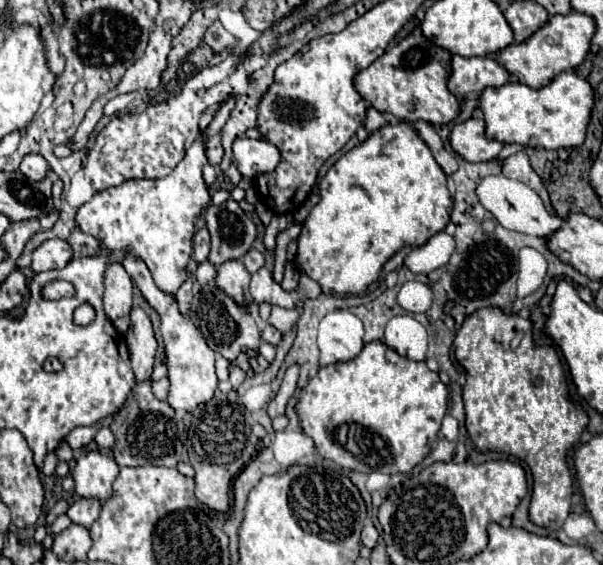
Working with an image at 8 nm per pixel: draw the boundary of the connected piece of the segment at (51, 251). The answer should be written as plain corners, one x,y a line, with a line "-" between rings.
50,239
44,241
32,257
32,269
38,271
52,271
52,269
62,269
66,267
66,263
70,263
72,259
72,249
68,241
62,239

